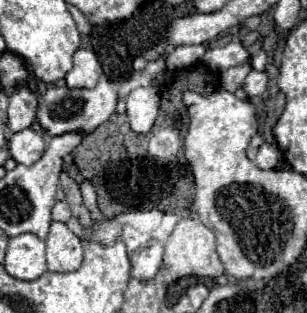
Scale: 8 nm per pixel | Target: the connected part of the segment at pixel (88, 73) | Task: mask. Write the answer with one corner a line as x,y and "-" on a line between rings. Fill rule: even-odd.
76,50
74,66
66,74
68,88
94,88
98,78
102,76
102,66
92,50

